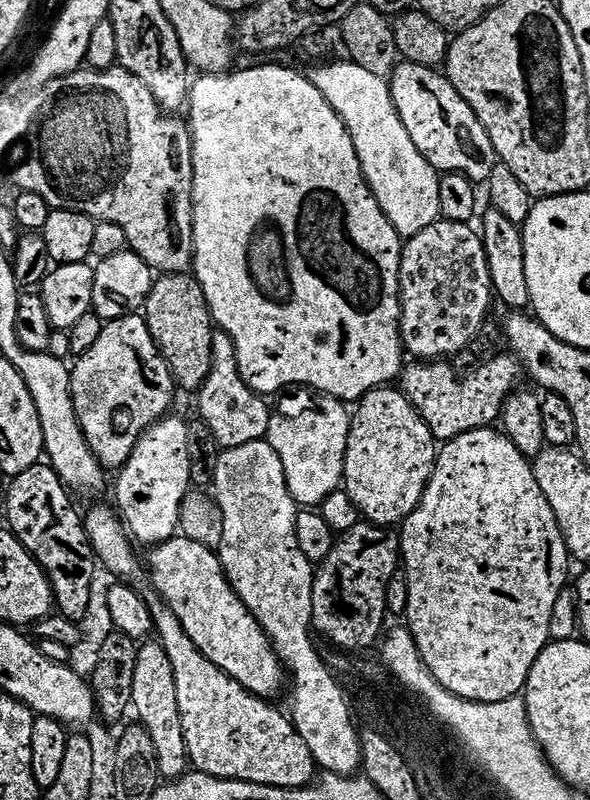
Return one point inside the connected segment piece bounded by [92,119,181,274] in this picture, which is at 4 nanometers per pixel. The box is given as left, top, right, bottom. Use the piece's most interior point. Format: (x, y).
(142, 207)

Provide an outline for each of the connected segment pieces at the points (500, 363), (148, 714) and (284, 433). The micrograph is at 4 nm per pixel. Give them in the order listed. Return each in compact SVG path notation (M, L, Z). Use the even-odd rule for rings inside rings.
M501 354L485 359L485 364L480 364L468 377L463 380L448 362L412 362L412 364L403 369L402 392L407 396L409 403L416 409L417 415L426 425L427 431L433 432L431 435L437 441L447 442L453 440L456 436L462 435L464 432L472 432L476 428L489 427L497 419L498 413L503 409L505 400L513 395L516 384L516 368L506 358L507 355Z
M152 642L144 649L137 651L134 663L130 668L130 704L140 715L142 723L148 727L152 740L156 743L156 752L160 755L160 768L171 778L185 775L186 749L184 747L183 730L177 726L180 714L178 702L175 701L175 684L171 667L164 657L159 643Z
M325 399L325 404L321 408L304 408L301 412L296 412L293 416L273 415L267 421L266 441L272 448L272 456L280 459L280 468L284 471L282 484L288 492L297 500L300 506L320 506L335 493L342 484L342 457L344 454L344 444L347 442L350 412L341 401Z

